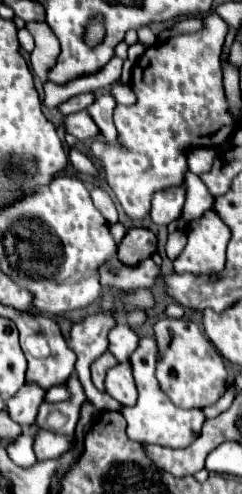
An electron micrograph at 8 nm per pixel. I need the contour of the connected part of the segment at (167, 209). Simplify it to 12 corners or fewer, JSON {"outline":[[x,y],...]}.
{"outline":[[186,187],[156,191],[150,219],[170,225],[180,217]]}

